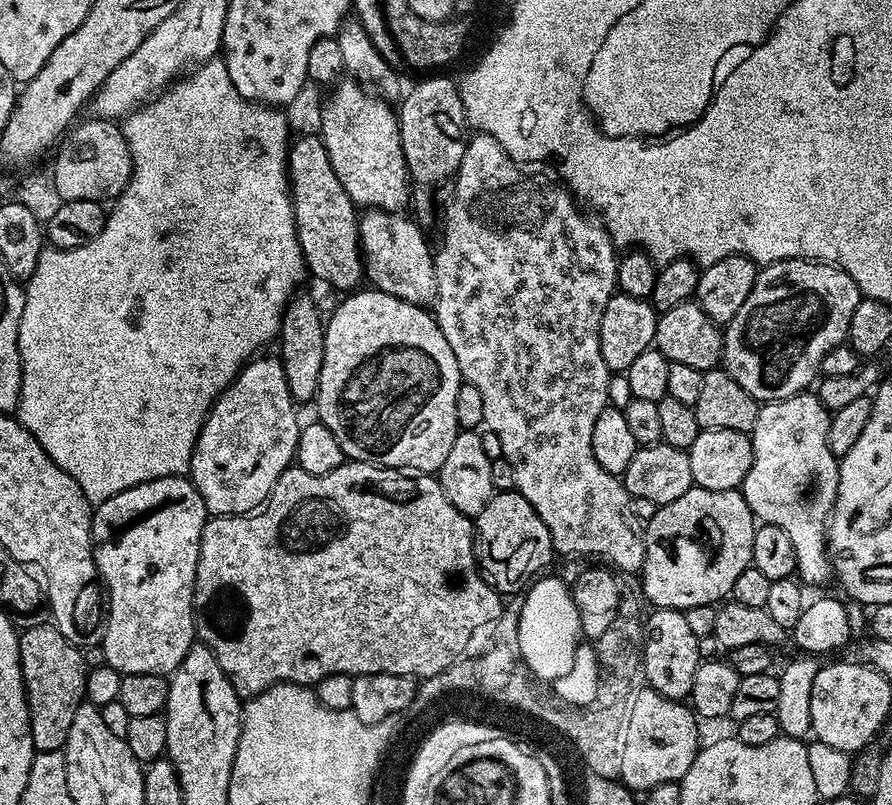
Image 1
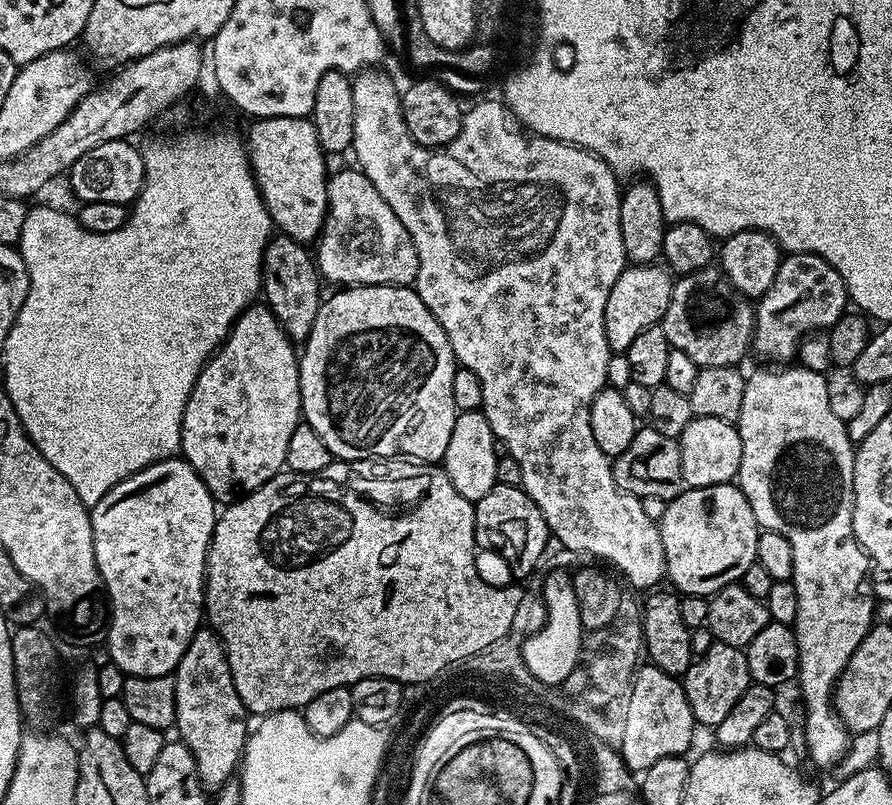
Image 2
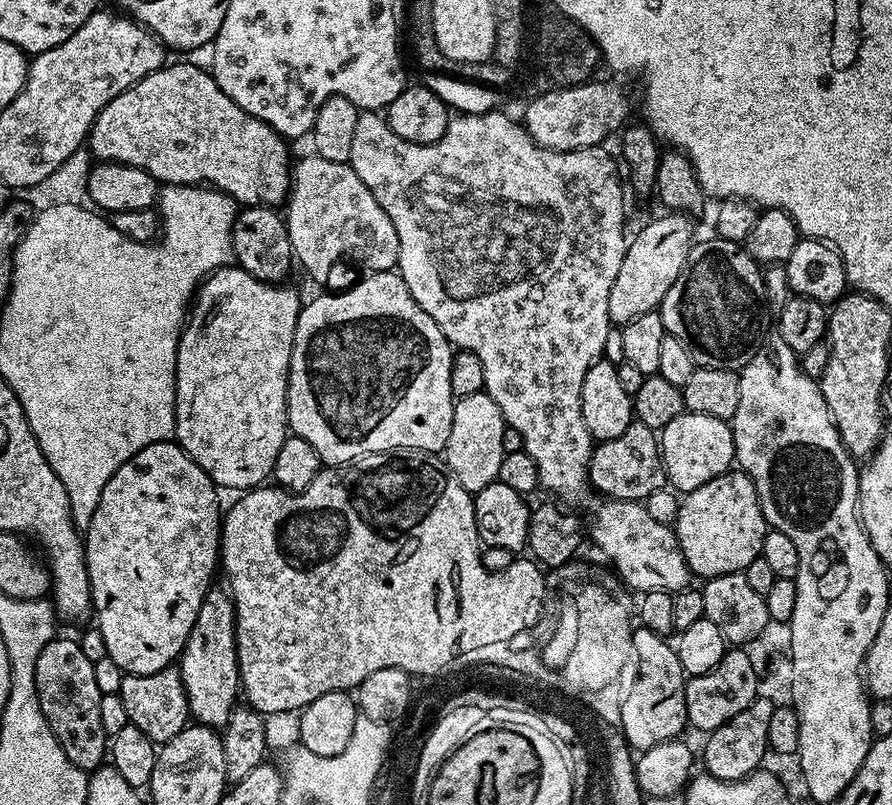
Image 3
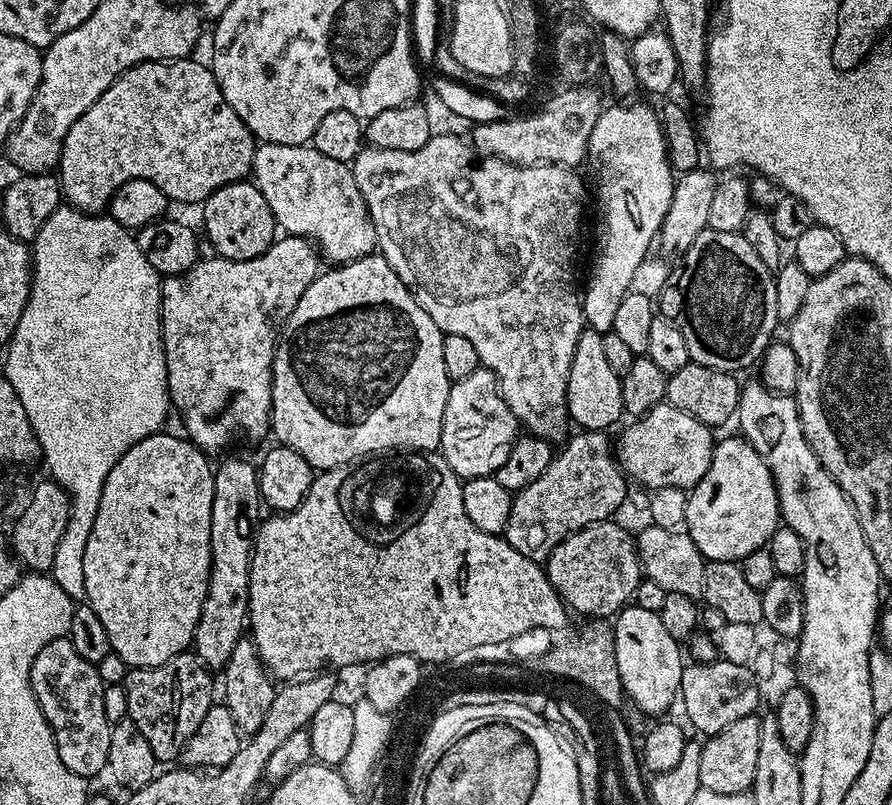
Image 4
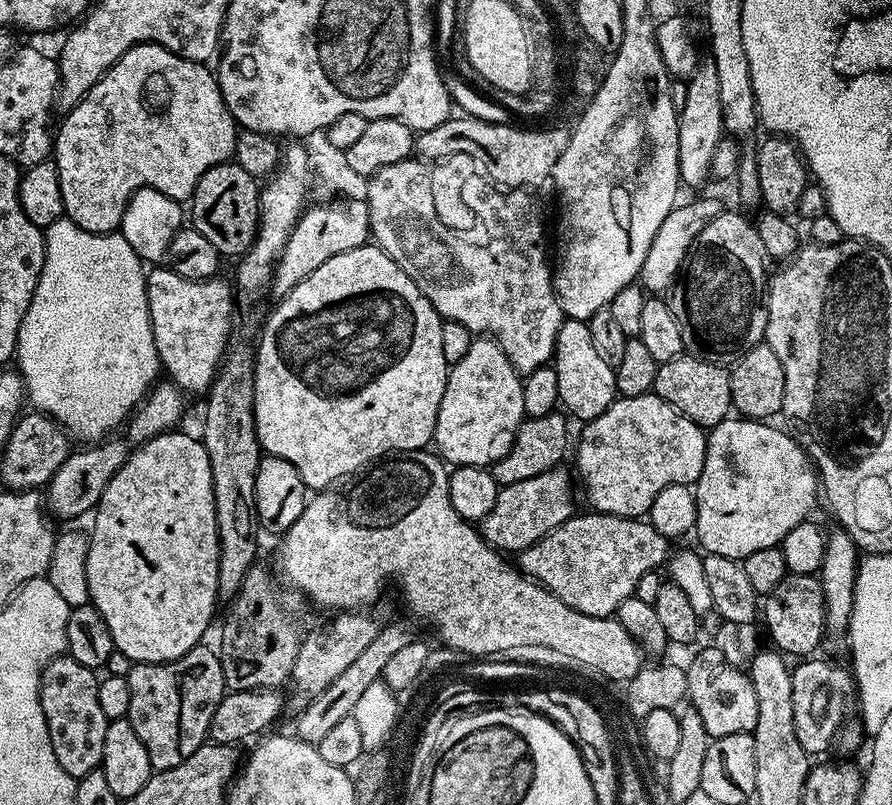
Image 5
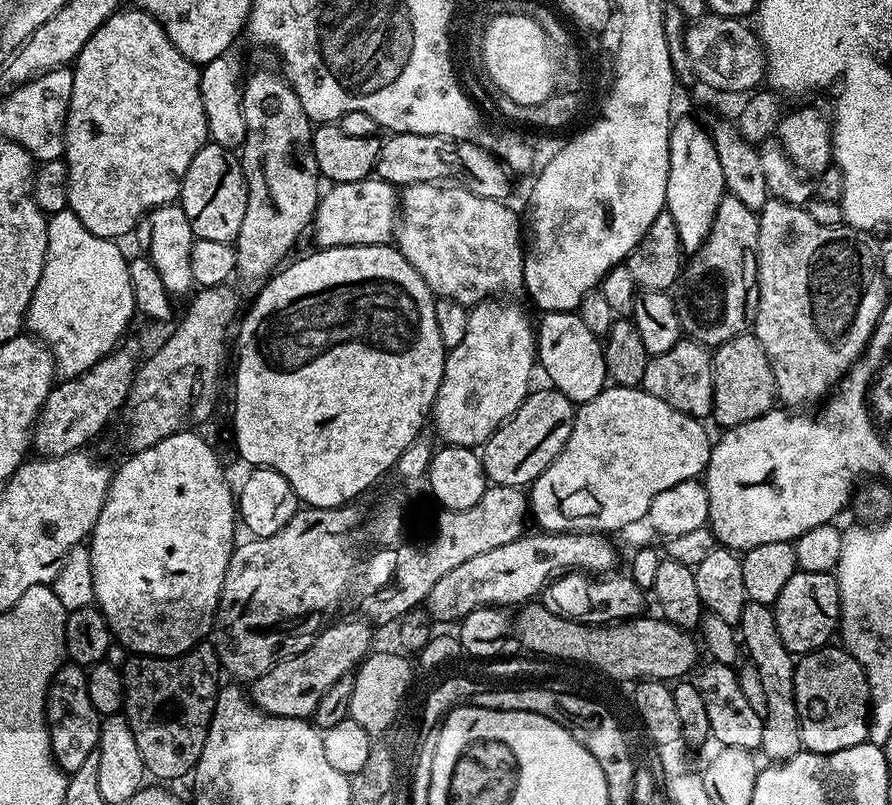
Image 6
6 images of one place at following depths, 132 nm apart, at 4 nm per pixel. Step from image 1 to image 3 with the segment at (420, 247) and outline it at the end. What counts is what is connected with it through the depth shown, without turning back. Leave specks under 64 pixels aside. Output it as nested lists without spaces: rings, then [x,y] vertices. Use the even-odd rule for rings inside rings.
[[[308,154],[305,160],[295,161],[292,172],[292,186],[290,195],[286,201],[286,223],[292,254],[297,265],[300,264],[316,280],[324,280],[332,272],[332,267],[339,260],[349,260],[360,268],[365,268],[365,273],[390,272],[396,268],[398,262],[398,230],[394,230],[394,222],[378,206],[378,198],[370,194],[366,182],[358,178],[358,174],[352,169],[351,163],[339,164],[330,162],[326,158],[315,154]]]

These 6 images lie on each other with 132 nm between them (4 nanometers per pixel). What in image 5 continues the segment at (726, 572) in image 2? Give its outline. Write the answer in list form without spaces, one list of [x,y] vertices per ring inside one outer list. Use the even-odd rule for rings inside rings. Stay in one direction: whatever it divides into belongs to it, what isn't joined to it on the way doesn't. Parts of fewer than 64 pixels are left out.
[[[729,418],[718,422],[718,426],[714,426],[707,433],[706,462],[702,466],[702,474],[697,478],[694,485],[696,494],[696,527],[694,536],[700,539],[701,546],[699,545],[699,547],[707,555],[721,556],[722,558],[730,558],[731,560],[742,562],[747,556],[754,554],[754,550],[766,550],[767,548],[777,547],[784,541],[786,534],[790,534],[790,530],[794,530],[794,526],[798,526],[813,515],[812,507],[816,504],[816,492],[818,496],[818,473],[816,466],[812,463],[811,456],[808,455],[807,451],[802,447],[801,441],[795,435],[789,434],[787,431],[784,433],[780,428],[771,428],[770,425],[771,423],[762,420]]]

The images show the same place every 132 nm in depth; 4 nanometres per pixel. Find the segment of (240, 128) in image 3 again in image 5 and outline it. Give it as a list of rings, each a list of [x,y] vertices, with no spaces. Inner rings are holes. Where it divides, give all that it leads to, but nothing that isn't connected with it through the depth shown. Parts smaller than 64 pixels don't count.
[[[136,44],[110,70],[88,93],[79,100],[73,108],[67,109],[64,121],[59,121],[54,132],[54,159],[58,170],[58,182],[62,182],[62,202],[64,203],[64,216],[74,221],[82,230],[91,232],[116,232],[122,222],[122,214],[130,202],[132,195],[139,188],[153,188],[162,190],[170,198],[181,202],[191,197],[192,191],[198,186],[202,174],[219,164],[227,164],[233,159],[236,150],[238,125],[236,119],[230,114],[226,102],[220,93],[220,83],[215,78],[213,69],[195,60],[187,60],[170,50],[157,44]]]

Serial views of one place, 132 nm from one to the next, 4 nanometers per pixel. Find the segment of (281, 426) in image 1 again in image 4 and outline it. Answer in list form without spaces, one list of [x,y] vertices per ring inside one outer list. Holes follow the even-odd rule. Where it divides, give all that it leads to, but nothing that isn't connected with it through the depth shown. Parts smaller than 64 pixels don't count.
[[[284,234],[284,235],[281,235],[281,236],[280,236],[280,237],[279,237],[279,238],[277,238],[277,239],[275,239],[275,240],[273,240],[273,241],[272,241],[272,244],[271,244],[271,246],[270,246],[270,247],[268,247],[268,248],[267,248],[267,250],[266,250],[266,251],[265,251],[265,252],[263,252],[263,254],[262,254],[262,255],[261,255],[261,256],[259,256],[259,257],[258,257],[258,258],[250,258],[250,259],[249,259],[249,260],[226,260],[226,259],[223,259],[223,258],[211,258],[211,259],[212,259],[212,260],[207,260],[207,258],[201,258],[201,259],[199,259],[199,260],[197,260],[197,261],[196,261],[196,265],[194,265],[194,266],[193,266],[193,267],[192,267],[192,269],[190,269],[190,271],[188,271],[188,272],[185,272],[185,273],[184,273],[184,275],[182,275],[182,276],[165,276],[165,277],[163,277],[163,279],[161,279],[161,280],[160,280],[160,341],[161,341],[161,342],[162,342],[162,343],[163,343],[163,344],[164,344],[164,357],[165,357],[165,358],[166,358],[166,370],[167,370],[167,371],[168,371],[168,398],[169,398],[169,401],[170,401],[170,404],[171,404],[171,407],[172,407],[172,408],[173,408],[173,409],[175,409],[175,411],[176,411],[176,408],[177,408],[177,410],[178,410],[178,411],[180,411],[180,420],[181,420],[181,422],[182,422],[182,423],[184,423],[184,428],[185,428],[185,430],[184,430],[184,429],[183,429],[183,431],[184,431],[184,432],[185,432],[185,433],[186,433],[186,436],[187,436],[187,439],[189,439],[189,440],[191,440],[191,441],[192,441],[192,443],[193,443],[193,444],[195,444],[195,445],[196,445],[196,447],[197,447],[197,448],[199,448],[199,449],[201,449],[201,450],[203,450],[203,451],[204,451],[204,452],[205,452],[205,453],[208,453],[208,454],[213,454],[213,453],[212,453],[212,452],[220,452],[220,451],[221,451],[221,452],[220,452],[220,453],[223,453],[223,452],[224,452],[224,451],[225,451],[225,450],[228,450],[228,449],[224,449],[224,450],[223,450],[223,448],[228,448],[228,447],[230,447],[230,446],[231,446],[231,444],[232,444],[232,443],[234,443],[234,442],[235,442],[235,440],[260,440],[260,439],[262,439],[262,438],[263,438],[263,436],[264,436],[264,435],[265,435],[265,436],[266,436],[266,437],[267,437],[267,436],[268,436],[268,435],[269,435],[269,432],[270,432],[270,429],[271,429],[271,426],[272,426],[272,363],[273,363],[273,362],[274,362],[274,354],[275,354],[275,353],[276,353],[276,342],[277,342],[277,339],[278,339],[278,337],[279,337],[279,335],[280,335],[280,333],[281,333],[281,331],[282,331],[282,329],[283,329],[283,327],[284,327],[284,323],[285,323],[285,322],[287,322],[287,320],[288,320],[288,319],[289,319],[289,318],[290,318],[290,314],[291,314],[291,313],[292,313],[292,311],[293,311],[293,310],[294,310],[294,306],[298,306],[298,298],[302,298],[302,294],[306,294],[306,290],[307,290],[307,289],[308,289],[308,288],[309,288],[309,286],[310,286],[310,285],[312,285],[312,283],[313,283],[313,282],[315,282],[315,280],[316,280],[316,277],[317,277],[317,275],[318,275],[318,273],[319,273],[319,272],[320,272],[320,271],[321,271],[321,268],[322,268],[322,265],[320,265],[320,260],[321,260],[321,257],[320,257],[320,256],[319,256],[319,255],[318,255],[318,252],[317,252],[317,249],[316,249],[316,248],[315,248],[315,247],[314,247],[314,244],[313,244],[313,241],[311,241],[311,240],[307,240],[307,239],[306,239],[306,237],[304,237],[304,236],[290,236],[290,235],[287,235],[287,234]]]

